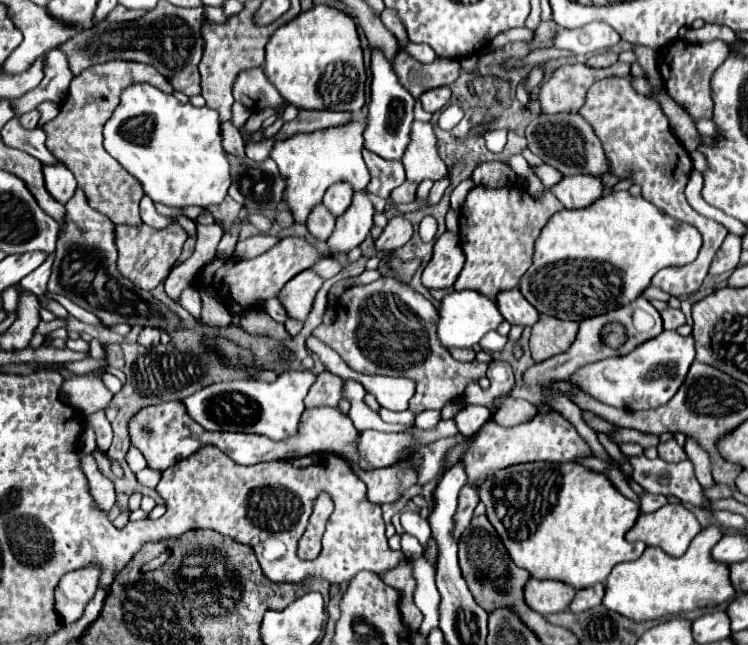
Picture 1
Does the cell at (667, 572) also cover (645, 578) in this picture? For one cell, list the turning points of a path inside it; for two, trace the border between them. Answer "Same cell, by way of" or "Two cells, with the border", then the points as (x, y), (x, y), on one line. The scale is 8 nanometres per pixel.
Same cell, by way of (653, 571)

